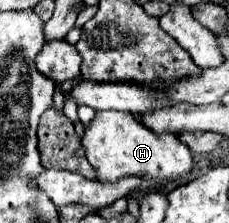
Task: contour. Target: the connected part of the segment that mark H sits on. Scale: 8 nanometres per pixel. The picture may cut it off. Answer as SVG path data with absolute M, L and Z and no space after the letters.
M101 111L95 115L91 127L85 129L81 139L89 163L97 169L97 177L103 183L117 183L123 177L141 177L143 181L175 181L187 177L195 163L189 147L177 139L177 135L161 133L155 135L151 129L145 129L137 117L131 113Z

